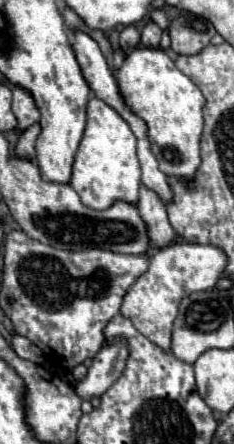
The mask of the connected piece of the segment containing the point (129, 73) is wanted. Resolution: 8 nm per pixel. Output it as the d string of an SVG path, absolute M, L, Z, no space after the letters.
M135 48L117 70L117 80L121 92L127 98L131 110L143 118L149 126L149 140L159 168L167 176L181 178L183 182L193 182L195 172L201 164L201 134L203 134L203 92L177 70L173 60L159 48Z

